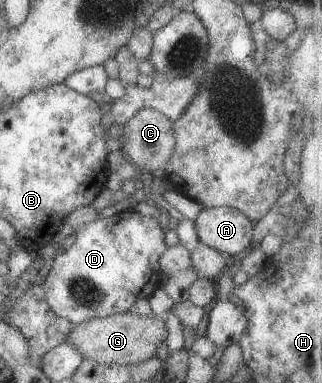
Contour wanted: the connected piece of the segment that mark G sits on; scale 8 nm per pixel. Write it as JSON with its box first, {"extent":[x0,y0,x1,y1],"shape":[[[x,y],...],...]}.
{"extent":[65,311,168,364],"shape":[[[125,311],[75,325],[65,342],[79,347],[81,355],[95,363],[142,364],[156,356],[159,343],[167,341],[168,331],[165,322],[164,316],[159,317],[153,314],[143,317],[143,315]]]}

